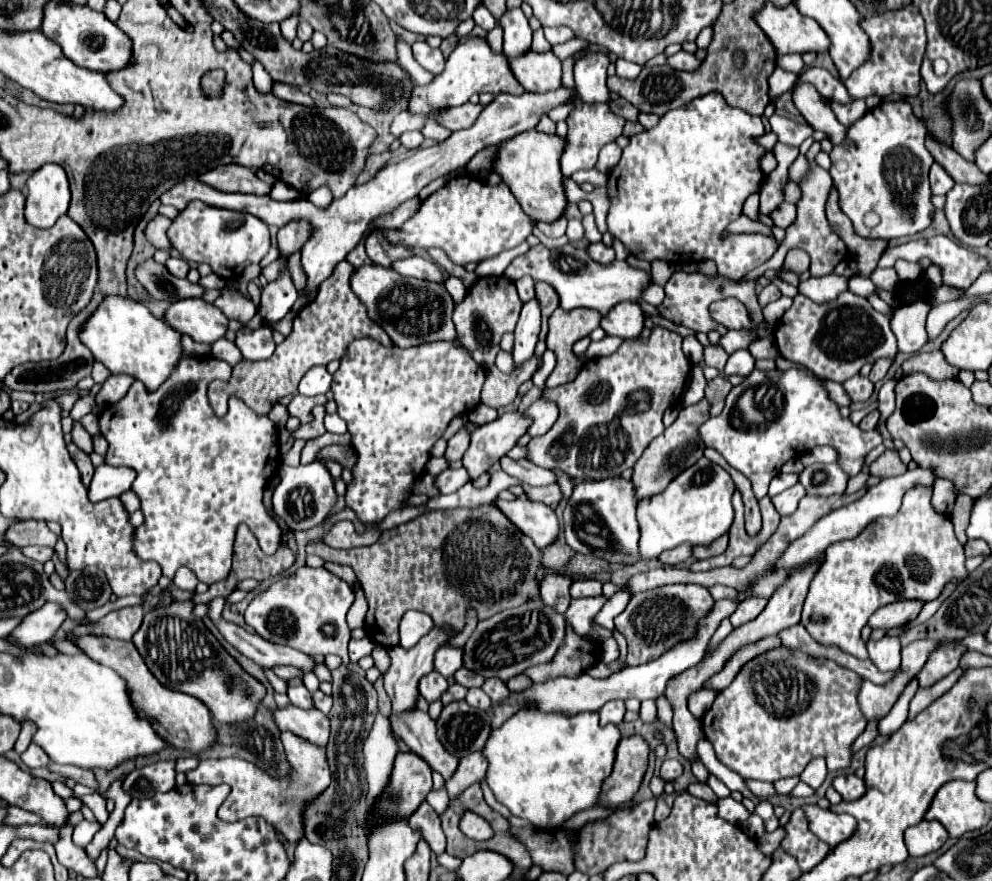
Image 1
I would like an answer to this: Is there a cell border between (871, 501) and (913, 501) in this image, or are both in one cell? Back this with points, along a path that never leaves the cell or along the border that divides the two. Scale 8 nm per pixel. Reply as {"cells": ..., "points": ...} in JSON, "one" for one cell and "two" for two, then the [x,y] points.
{"cells":"two","points":[[856,538],[871,521],[875,521],[879,517],[895,516],[902,505],[903,497],[912,488],[926,486],[926,488],[932,489]]}

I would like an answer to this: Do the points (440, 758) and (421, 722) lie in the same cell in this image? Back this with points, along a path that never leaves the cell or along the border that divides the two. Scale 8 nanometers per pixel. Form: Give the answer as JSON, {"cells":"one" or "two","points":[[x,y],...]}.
{"cells":"one","points":[[424,744]]}

